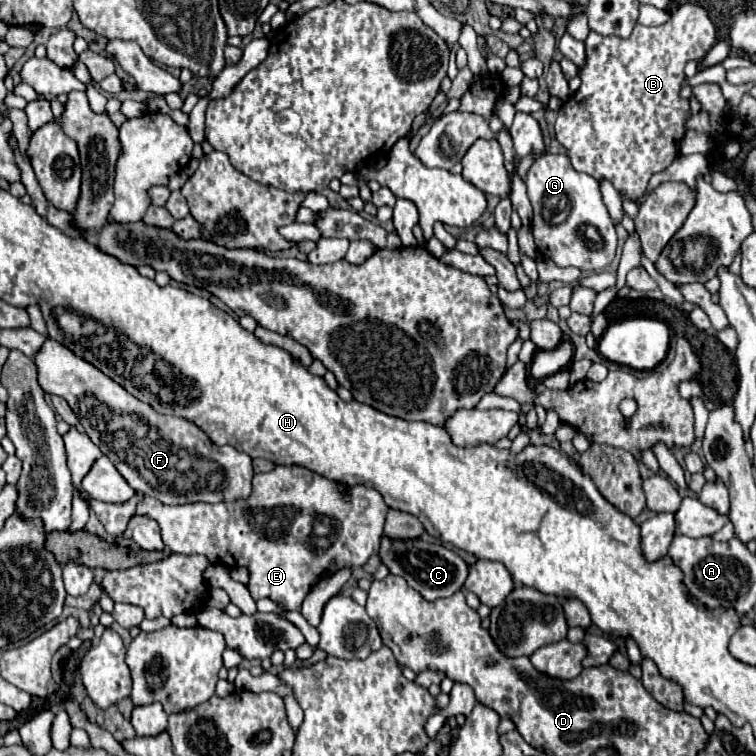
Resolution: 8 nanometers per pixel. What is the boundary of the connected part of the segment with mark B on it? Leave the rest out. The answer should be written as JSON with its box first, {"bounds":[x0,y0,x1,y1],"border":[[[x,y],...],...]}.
{"bounds":[555,3,715,201],"border":[[[689,3],[680,6],[676,11],[671,13],[669,21],[665,25],[657,25],[657,27],[643,27],[643,25],[635,25],[633,33],[627,37],[627,39],[621,39],[621,37],[605,37],[605,35],[599,35],[599,33],[589,33],[589,37],[585,39],[585,65],[579,69],[579,77],[581,77],[581,87],[569,97],[569,101],[563,103],[563,107],[559,109],[559,115],[557,115],[557,121],[555,121],[555,133],[557,133],[557,141],[567,149],[567,157],[571,159],[573,167],[581,173],[587,173],[591,175],[593,179],[597,181],[609,181],[623,199],[631,199],[631,201],[639,201],[647,189],[647,183],[651,179],[653,173],[665,169],[677,155],[679,155],[679,141],[685,133],[685,121],[689,119],[689,99],[681,99],[679,97],[679,91],[681,91],[681,85],[685,81],[685,73],[683,73],[683,67],[689,59],[703,59],[705,53],[713,47],[715,43],[715,25],[711,23],[711,19],[707,17],[707,11],[699,5],[689,5]]]}

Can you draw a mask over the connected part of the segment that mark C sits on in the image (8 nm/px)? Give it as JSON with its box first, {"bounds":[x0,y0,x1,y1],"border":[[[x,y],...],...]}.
{"bounds":[379,535,469,601],"border":[[[383,535],[381,547],[379,547],[379,559],[389,569],[391,575],[403,577],[427,601],[451,597],[453,593],[461,591],[465,577],[469,575],[469,565],[457,553],[445,549],[441,543],[429,543],[429,541],[421,541],[421,539],[397,541],[397,539]]]}

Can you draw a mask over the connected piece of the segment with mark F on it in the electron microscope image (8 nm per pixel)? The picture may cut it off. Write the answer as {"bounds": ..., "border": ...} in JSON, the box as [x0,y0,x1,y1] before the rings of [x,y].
{"bounds":[35,339,255,505],"border":[[[47,339],[35,355],[35,365],[43,391],[69,401],[89,439],[111,459],[137,493],[155,497],[165,505],[195,501],[219,503],[251,495],[251,479],[255,473],[247,453],[231,445],[213,445],[197,425],[183,417],[157,413],[149,403],[139,401],[119,383],[53,339]]]}

